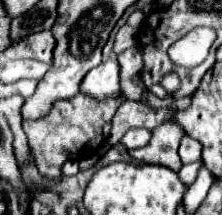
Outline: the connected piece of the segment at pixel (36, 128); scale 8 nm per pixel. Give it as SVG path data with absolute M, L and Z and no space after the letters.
M76 95L68 101L54 103L48 117L38 121L22 121L22 129L28 137L28 145L40 169L40 175L46 179L54 179L60 175L60 167L68 159L84 159L92 157L98 147L102 147L110 135L110 121L124 97L96 101L86 95Z

